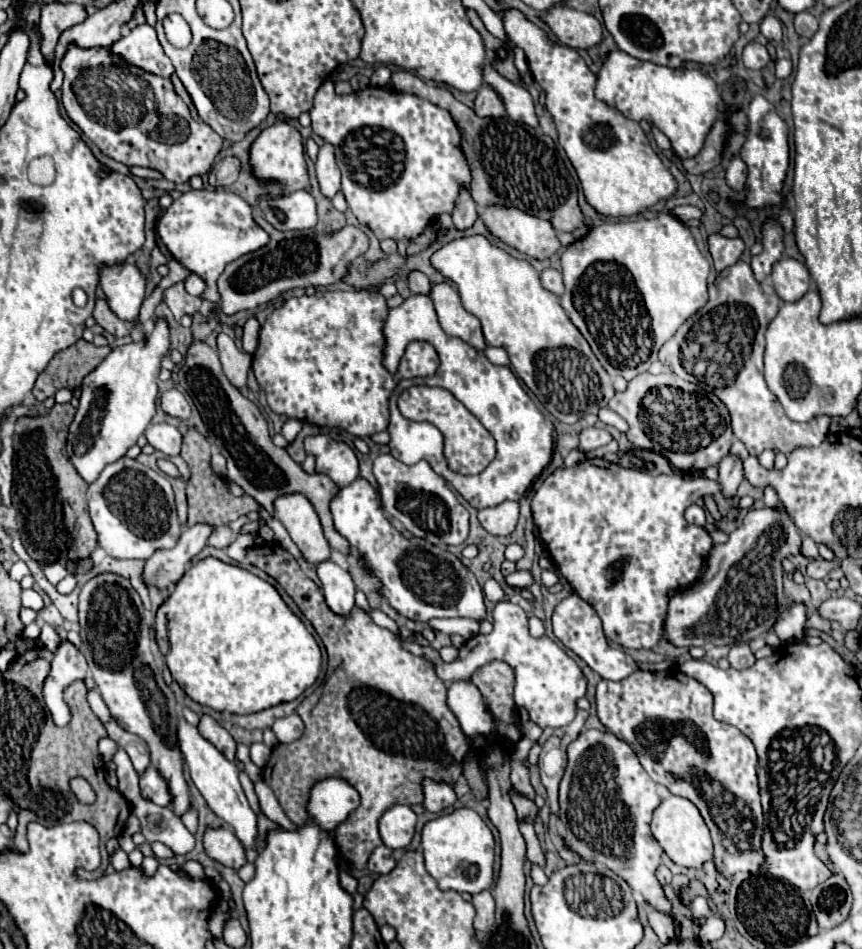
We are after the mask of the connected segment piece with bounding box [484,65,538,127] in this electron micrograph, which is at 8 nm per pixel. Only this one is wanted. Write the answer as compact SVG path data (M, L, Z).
M490 65L484 67L484 81L490 83L502 95L502 101L506 103L506 111L514 121L526 123L530 127L538 127L534 101L524 87L514 85L508 79L502 79L502 75L498 75Z

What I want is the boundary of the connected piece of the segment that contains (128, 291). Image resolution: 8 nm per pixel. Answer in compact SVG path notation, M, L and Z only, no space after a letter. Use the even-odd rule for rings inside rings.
M130 263L104 265L100 269L98 285L104 291L110 309L116 311L120 319L134 321L138 317L146 291L146 277L144 273L140 273L136 265Z

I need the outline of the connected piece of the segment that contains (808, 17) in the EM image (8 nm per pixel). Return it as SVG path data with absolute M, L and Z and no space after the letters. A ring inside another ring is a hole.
M804 11L802 15L796 15L794 17L794 25L796 25L796 33L800 37L808 37L810 39L818 31L818 19L808 11Z

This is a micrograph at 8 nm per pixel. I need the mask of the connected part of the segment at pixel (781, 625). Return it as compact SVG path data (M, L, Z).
M796 603L790 609L790 613L786 613L784 619L778 619L778 623L774 625L774 631L782 639L782 643L800 641L804 637L804 621L806 621L804 605Z

